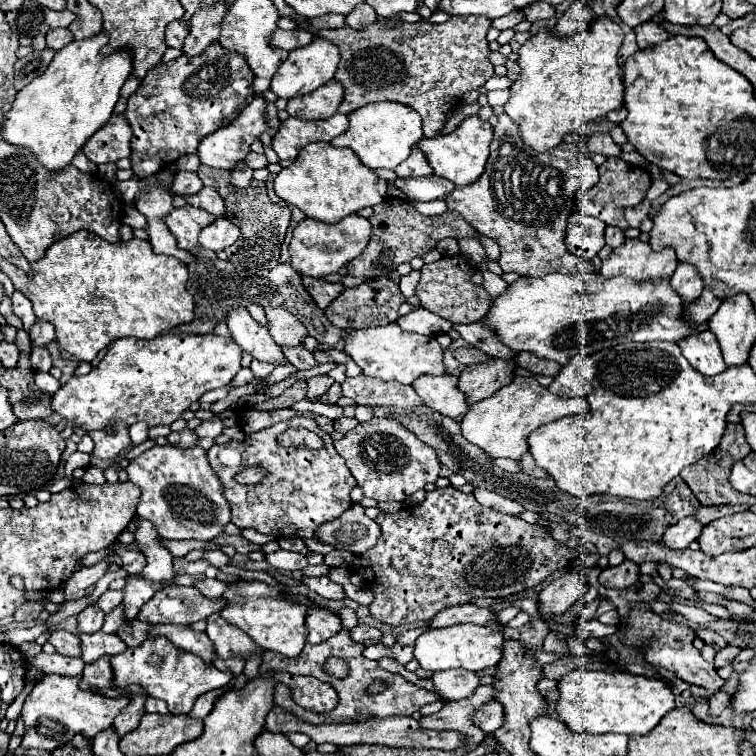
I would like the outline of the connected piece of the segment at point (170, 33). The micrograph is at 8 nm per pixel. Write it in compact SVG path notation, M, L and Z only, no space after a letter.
M169 22L169 26L167 26L167 30L165 30L165 44L169 46L169 48L177 48L177 50L181 50L181 46L183 46L183 40L185 40L185 36L189 34L189 26L185 24L185 22Z

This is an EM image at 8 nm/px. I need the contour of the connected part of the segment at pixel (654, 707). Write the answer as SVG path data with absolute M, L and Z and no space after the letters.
M571 670L557 684L557 716L579 734L647 734L659 720L675 708L675 696L663 680L635 676L619 670Z

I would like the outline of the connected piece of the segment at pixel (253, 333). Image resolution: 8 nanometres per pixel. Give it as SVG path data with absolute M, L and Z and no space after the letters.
M235 306L233 310L229 310L229 314L225 316L225 322L229 326L233 340L245 352L253 354L253 358L257 358L261 362L271 362L275 366L281 366L287 362L281 348L269 336L267 328L261 326L259 322L255 322L243 306Z

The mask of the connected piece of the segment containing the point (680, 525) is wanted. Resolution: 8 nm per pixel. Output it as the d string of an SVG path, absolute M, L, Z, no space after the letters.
M687 516L667 528L667 532L663 534L663 544L669 548L675 548L675 550L683 550L693 540L699 538L703 528L705 528L705 524L701 524L695 516Z

